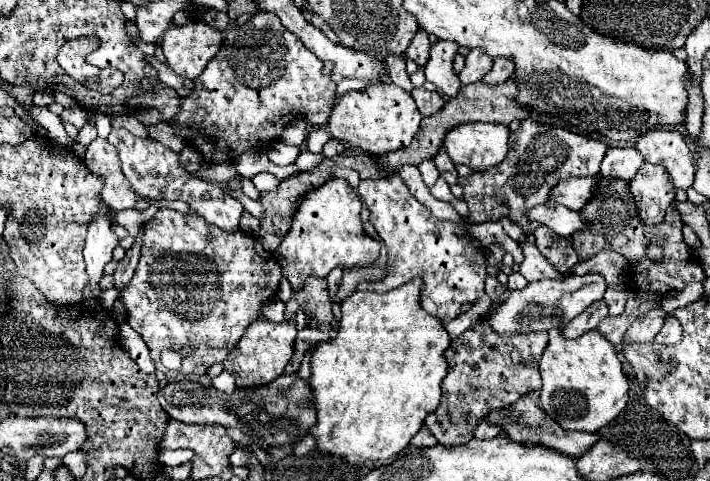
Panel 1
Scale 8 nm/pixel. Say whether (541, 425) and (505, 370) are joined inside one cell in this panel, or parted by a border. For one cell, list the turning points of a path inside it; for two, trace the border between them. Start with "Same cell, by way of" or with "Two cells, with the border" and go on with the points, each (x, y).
Two cells, with the border (486, 419), (491, 412), (509, 407), (517, 402), (519, 398), (525, 396), (525, 394), (540, 390)

